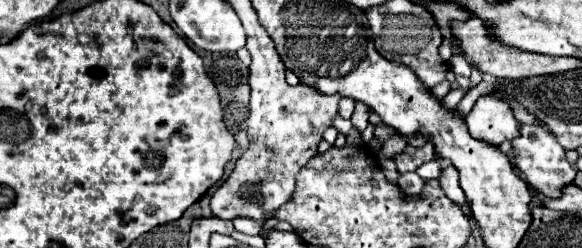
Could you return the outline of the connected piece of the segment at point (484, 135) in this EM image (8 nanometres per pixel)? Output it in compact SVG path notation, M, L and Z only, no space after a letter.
M496 96L478 98L472 112L466 116L466 124L474 138L496 146L520 136L520 122L514 118L510 106L496 100Z

